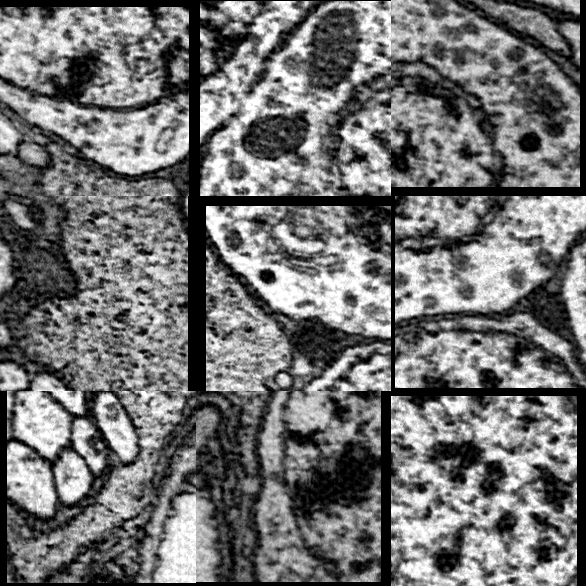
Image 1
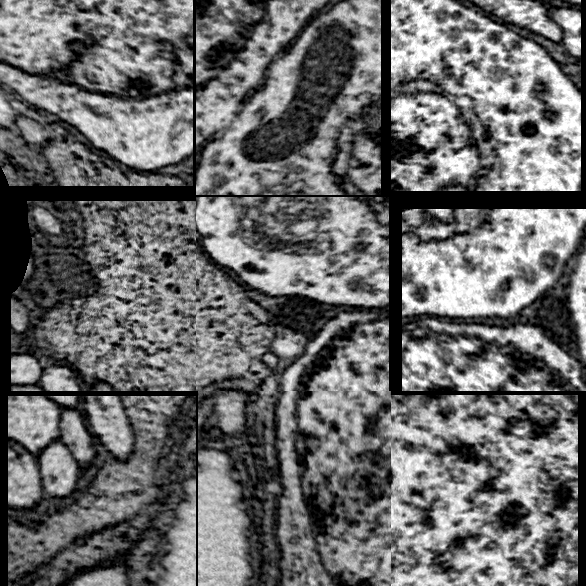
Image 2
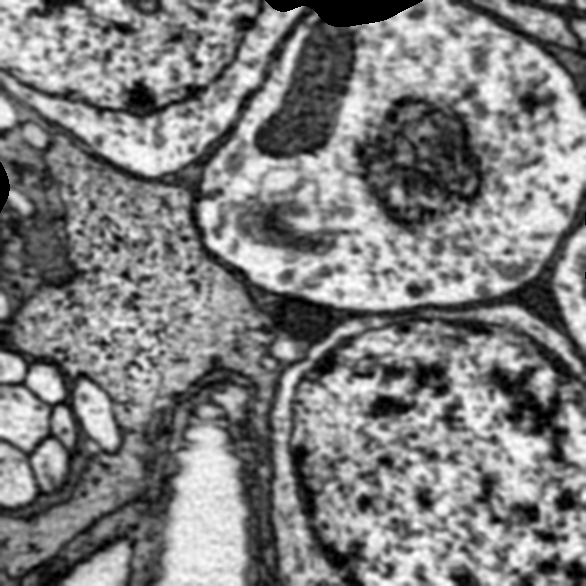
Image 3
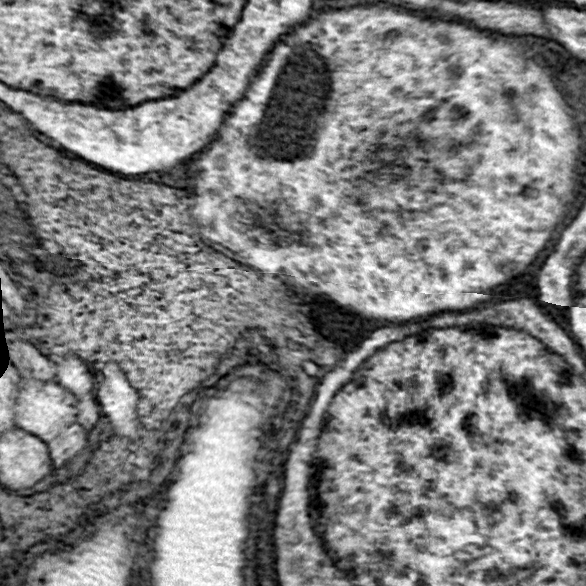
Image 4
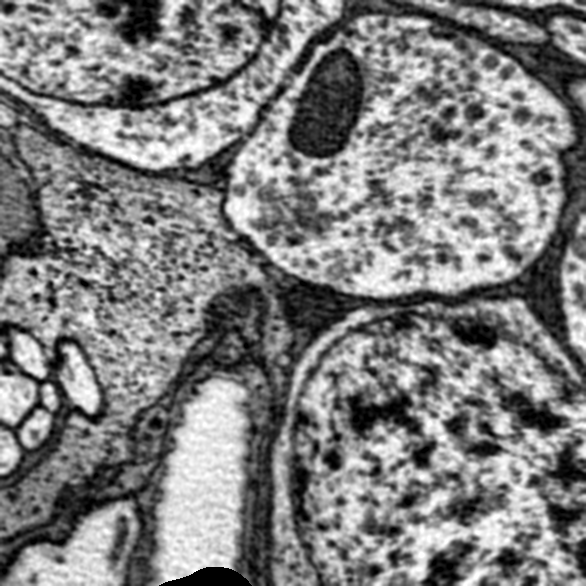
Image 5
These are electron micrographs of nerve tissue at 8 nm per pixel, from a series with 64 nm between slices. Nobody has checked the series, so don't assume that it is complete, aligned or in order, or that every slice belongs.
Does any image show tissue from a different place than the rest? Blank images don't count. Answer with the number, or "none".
none

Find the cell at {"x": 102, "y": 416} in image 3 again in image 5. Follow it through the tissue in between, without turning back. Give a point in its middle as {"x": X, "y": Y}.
{"x": 72, "y": 371}

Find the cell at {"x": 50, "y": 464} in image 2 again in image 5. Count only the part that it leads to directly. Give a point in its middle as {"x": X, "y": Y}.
{"x": 35, "y": 429}

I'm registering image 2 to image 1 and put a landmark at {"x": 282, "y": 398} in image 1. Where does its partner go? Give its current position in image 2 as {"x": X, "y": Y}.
{"x": 291, "y": 391}

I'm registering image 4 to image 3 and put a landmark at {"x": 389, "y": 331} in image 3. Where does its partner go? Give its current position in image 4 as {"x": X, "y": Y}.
{"x": 410, "y": 344}

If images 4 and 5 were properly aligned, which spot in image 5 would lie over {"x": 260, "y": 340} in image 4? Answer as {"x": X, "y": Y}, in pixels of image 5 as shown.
{"x": 237, "y": 341}

